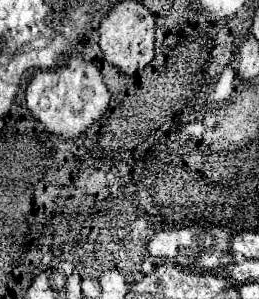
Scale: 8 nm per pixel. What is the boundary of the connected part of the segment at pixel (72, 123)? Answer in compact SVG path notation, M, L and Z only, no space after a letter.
M70 57L68 65L38 71L26 87L26 105L32 117L46 127L48 133L76 141L88 127L100 121L110 111L110 91L102 81L100 71L80 57Z

